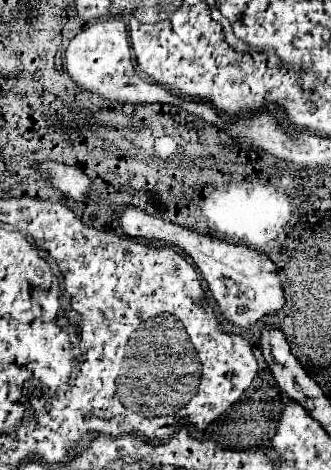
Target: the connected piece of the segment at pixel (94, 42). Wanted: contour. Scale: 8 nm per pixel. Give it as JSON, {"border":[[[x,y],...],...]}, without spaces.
{"border":[[[120,19],[98,21],[78,33],[66,49],[66,73],[82,91],[100,95],[109,101],[152,104],[162,99],[161,86],[138,77],[130,57],[126,23]]]}

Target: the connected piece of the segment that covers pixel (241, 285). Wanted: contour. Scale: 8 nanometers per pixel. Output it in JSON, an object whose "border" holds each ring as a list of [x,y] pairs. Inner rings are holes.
{"border":[[[136,205],[118,207],[118,225],[130,237],[148,237],[148,239],[166,241],[170,245],[178,245],[180,249],[184,249],[198,265],[202,277],[208,283],[208,289],[218,301],[220,311],[226,315],[226,319],[230,319],[232,323],[240,327],[250,327],[256,321],[260,321],[264,315],[280,311],[284,305],[284,293],[280,287],[276,265],[266,255],[260,255],[254,249],[248,249],[244,245],[232,245],[220,239],[212,239],[208,235],[200,235],[192,229],[148,215],[144,209]]]}

